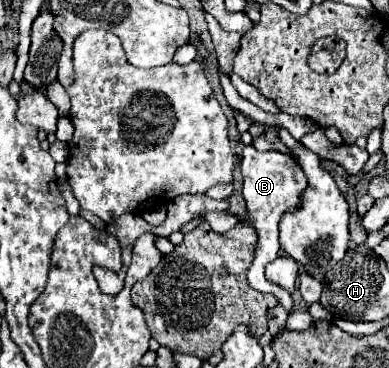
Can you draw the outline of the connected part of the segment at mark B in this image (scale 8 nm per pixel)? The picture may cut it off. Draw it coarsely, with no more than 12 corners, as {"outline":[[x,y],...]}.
{"outline":[[289,154],[241,156],[243,198],[257,234],[253,290],[293,312],[291,294],[265,278],[279,256],[279,220],[305,190]]}

